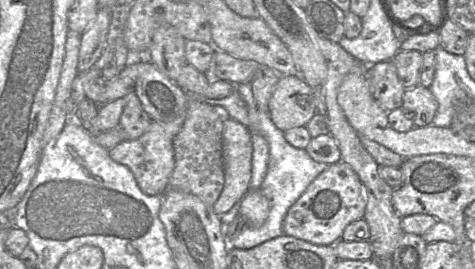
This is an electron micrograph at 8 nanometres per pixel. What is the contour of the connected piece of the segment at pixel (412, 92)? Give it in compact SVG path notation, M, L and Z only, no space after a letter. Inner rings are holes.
M420 84L405 89L402 108L409 114L415 126L432 124L438 109L438 102L430 89Z

